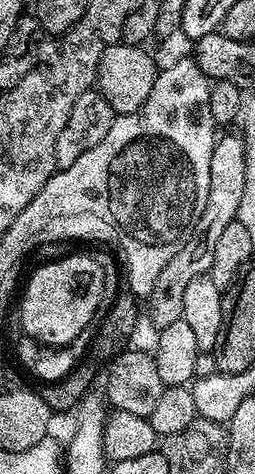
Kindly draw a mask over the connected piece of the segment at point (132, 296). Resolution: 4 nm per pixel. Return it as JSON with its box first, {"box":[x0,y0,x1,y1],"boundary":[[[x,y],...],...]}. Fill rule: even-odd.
{"box":[39,288,142,416],"boundary":[[[121,288],[116,294],[116,299],[112,302],[112,307],[108,311],[103,311],[102,317],[99,319],[98,325],[95,327],[96,335],[91,335],[87,350],[84,351],[84,357],[80,359],[80,363],[71,370],[67,379],[62,382],[46,382],[39,387],[39,394],[42,400],[46,400],[46,404],[52,410],[53,415],[60,416],[67,410],[75,411],[81,405],[80,401],[88,394],[88,385],[96,378],[96,369],[103,367],[105,364],[117,358],[124,350],[129,349],[132,333],[136,330],[140,318],[142,322],[142,306],[138,301],[136,293],[127,288]],[[77,405],[77,406],[76,406]],[[76,406],[76,407],[75,407]]]}

